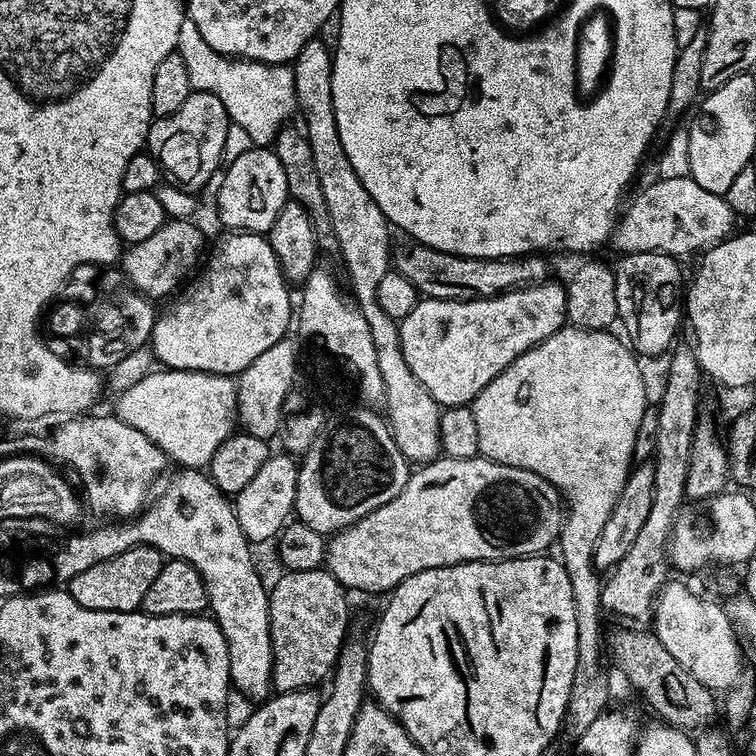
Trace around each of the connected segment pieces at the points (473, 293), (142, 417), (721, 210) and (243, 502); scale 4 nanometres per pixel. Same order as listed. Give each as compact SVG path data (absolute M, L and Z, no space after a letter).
M413 243L404 253L394 260L395 271L402 275L416 288L421 297L429 300L481 300L491 296L501 296L514 288L526 288L529 284L542 284L549 279L548 264L543 255L529 254L526 256L508 256L504 260L483 260L469 256L455 256L442 250L427 248L425 244Z
M177 368L171 370L153 370L125 392L115 397L114 414L126 426L134 426L134 430L142 430L145 440L154 442L163 450L165 457L170 458L181 469L207 469L214 458L214 450L226 442L226 438L237 427L236 415L236 380L231 376L215 376L209 372L183 372Z
M689 175L653 180L653 184L646 185L633 198L632 205L629 208L627 205L615 221L610 244L617 248L617 253L661 252L667 256L685 258L691 252L703 253L713 244L719 244L733 235L735 228L732 227L738 223L738 217L724 196L702 190L702 186L698 186L698 182L694 182Z
M269 455L262 470L258 470L258 475L251 480L250 486L244 487L234 496L238 526L242 526L242 534L246 534L249 542L256 546L266 543L267 540L268 543L275 541L285 524L289 523L296 506L300 466L291 455L279 455Z

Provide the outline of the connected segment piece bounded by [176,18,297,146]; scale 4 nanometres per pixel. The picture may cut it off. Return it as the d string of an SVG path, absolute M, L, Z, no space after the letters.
M185 18L182 30L178 30L176 51L182 54L186 62L186 71L190 74L190 86L197 92L214 94L222 106L226 106L226 114L233 125L236 124L252 139L256 146L268 146L275 141L281 128L297 111L296 91L294 90L294 74L286 64L263 64L257 60L241 60L235 56L224 56L214 50L198 34L198 26Z

